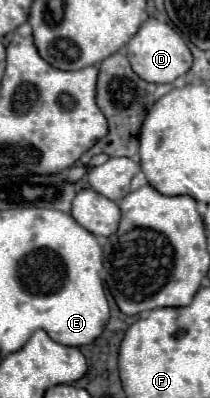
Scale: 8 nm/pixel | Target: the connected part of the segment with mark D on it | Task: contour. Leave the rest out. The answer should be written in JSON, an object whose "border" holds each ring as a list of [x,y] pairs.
{"border":[[[152,17],[142,23],[140,31],[130,39],[126,49],[136,75],[148,79],[150,83],[172,83],[176,77],[184,75],[192,65],[192,53],[184,39],[170,25]]]}

